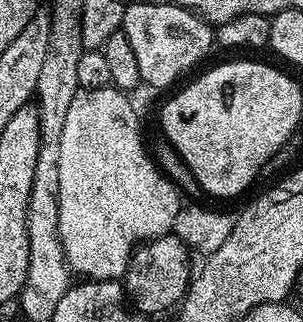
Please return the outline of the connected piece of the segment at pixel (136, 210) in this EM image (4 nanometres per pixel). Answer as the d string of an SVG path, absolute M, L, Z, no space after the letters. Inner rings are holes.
M104 83L98 89L82 88L71 99L63 135L59 139L59 183L57 191L57 234L65 252L65 261L74 274L95 281L124 278L129 258L138 245L156 237L172 234L175 215L183 207L181 193L157 170L141 142L137 113L129 106L124 92Z

